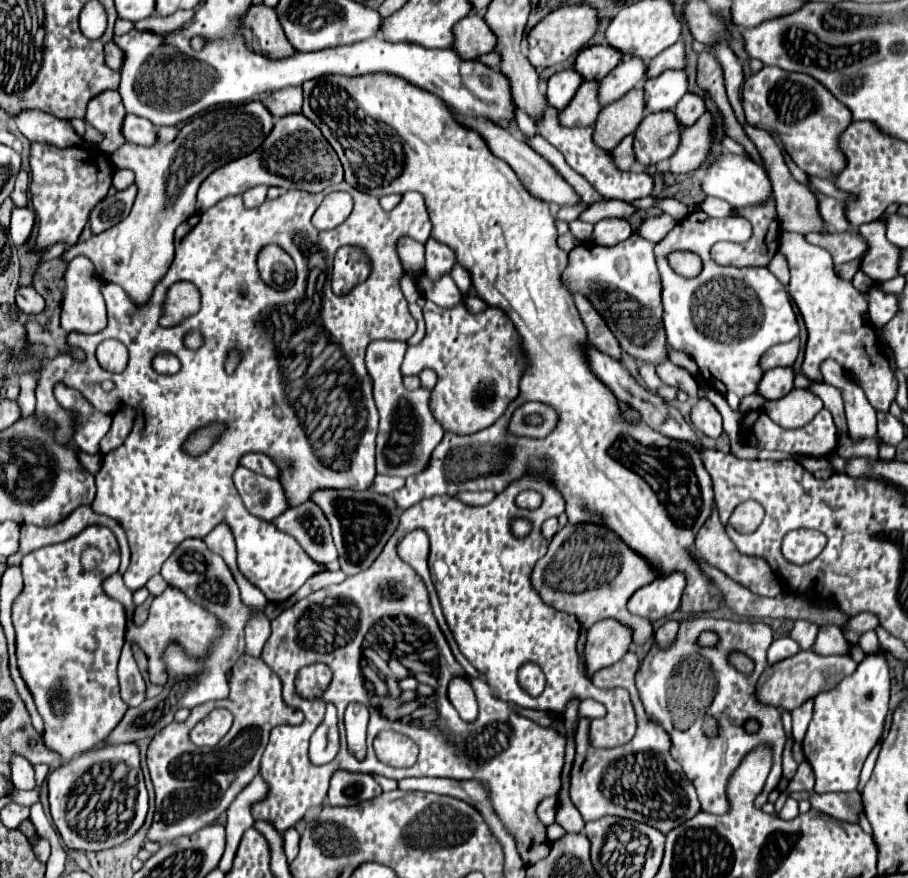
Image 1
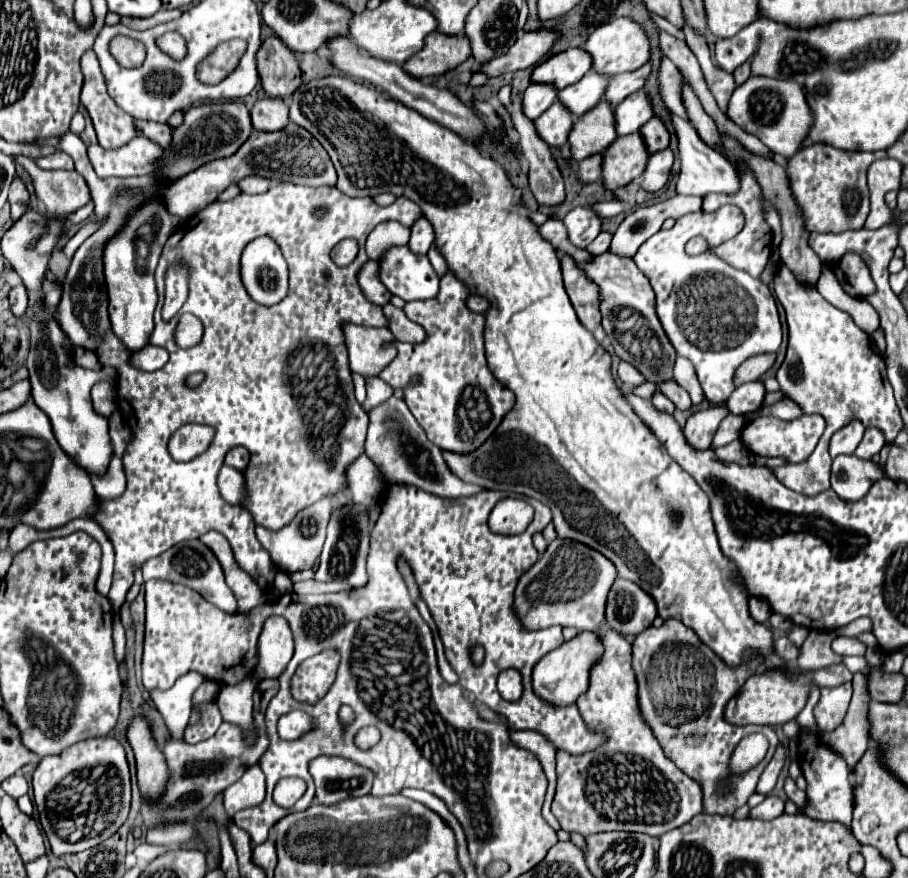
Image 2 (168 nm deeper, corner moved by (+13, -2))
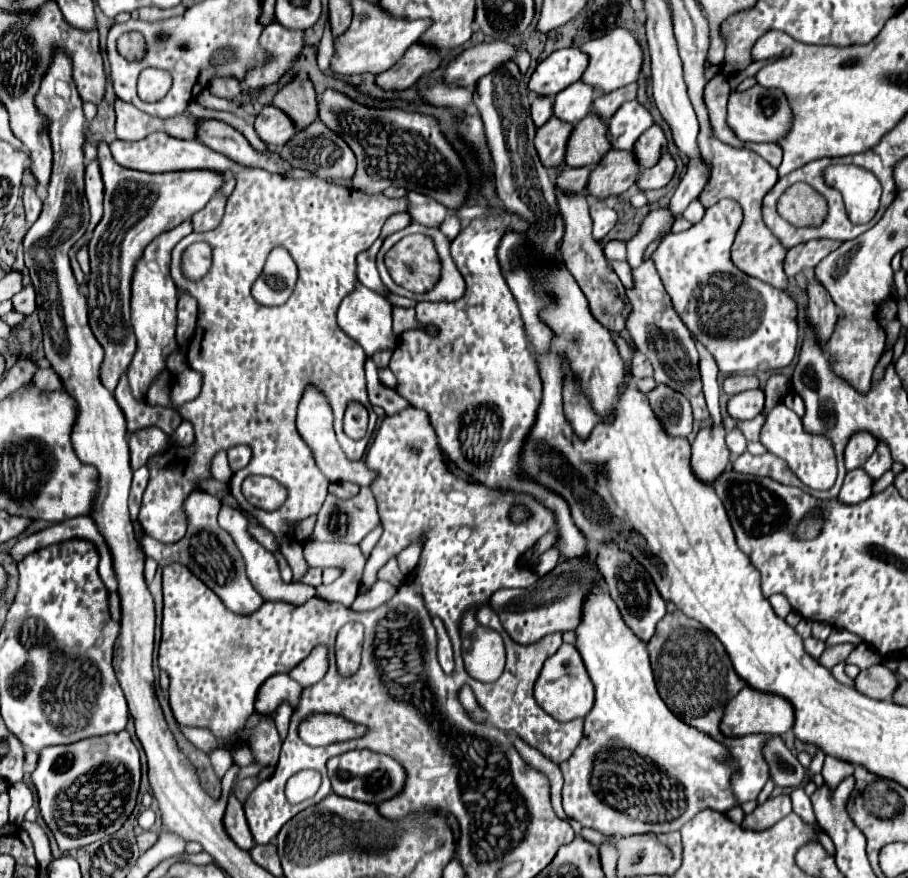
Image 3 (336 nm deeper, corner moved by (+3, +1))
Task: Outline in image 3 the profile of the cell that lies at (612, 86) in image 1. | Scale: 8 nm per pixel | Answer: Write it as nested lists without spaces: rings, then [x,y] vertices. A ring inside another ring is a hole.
[[[578,80],[576,84],[568,86],[566,90],[558,92],[554,98],[554,116],[564,122],[578,124],[590,110],[596,92],[590,84]]]

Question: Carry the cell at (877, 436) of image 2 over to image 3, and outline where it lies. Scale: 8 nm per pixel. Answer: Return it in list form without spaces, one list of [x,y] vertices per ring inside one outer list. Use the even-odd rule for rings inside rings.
[[[878,442],[874,454],[868,458],[868,462],[862,466],[874,480],[878,480],[886,470],[892,468],[892,458],[890,458],[890,450],[888,444]]]

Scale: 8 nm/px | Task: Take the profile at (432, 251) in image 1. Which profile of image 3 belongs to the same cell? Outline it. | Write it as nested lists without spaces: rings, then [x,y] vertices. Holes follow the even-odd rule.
[[[408,194],[408,214],[422,226],[428,228],[440,228],[440,224],[444,222],[444,218],[448,216],[448,210],[442,204],[436,204],[436,200],[428,200],[428,196],[420,196],[420,194]]]

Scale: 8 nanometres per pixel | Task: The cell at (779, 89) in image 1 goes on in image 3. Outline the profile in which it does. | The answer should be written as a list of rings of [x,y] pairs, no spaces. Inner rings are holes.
[[[760,84],[744,92],[732,90],[728,98],[728,126],[742,142],[776,142],[788,136],[792,128],[790,100],[778,88],[764,88]]]

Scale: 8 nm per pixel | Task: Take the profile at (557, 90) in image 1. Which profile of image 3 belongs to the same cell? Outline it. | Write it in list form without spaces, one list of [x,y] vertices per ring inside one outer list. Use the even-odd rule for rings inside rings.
[[[538,96],[532,102],[532,120],[536,126],[542,126],[554,114],[554,102],[548,96]]]

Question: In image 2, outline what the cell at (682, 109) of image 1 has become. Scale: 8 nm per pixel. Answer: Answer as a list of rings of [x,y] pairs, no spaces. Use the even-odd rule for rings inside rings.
[[[652,117],[652,119],[646,123],[646,127],[642,127],[640,135],[642,135],[642,139],[644,139],[644,143],[646,143],[650,155],[656,153],[656,151],[666,149],[668,143],[670,143],[670,135],[668,135],[664,123],[662,123],[660,119],[656,119],[656,117]]]

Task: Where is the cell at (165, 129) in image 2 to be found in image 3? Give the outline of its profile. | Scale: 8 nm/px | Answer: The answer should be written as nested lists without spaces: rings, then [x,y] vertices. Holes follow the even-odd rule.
[[[194,118],[196,122],[196,140],[226,158],[230,158],[236,164],[244,166],[258,166],[268,172],[286,172],[290,166],[272,152],[270,156],[254,152],[254,148],[248,144],[248,140],[232,126],[228,126],[222,120],[216,118]]]

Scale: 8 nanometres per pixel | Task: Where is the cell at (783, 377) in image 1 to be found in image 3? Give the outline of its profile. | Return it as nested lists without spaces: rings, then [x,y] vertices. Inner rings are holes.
[[[760,388],[746,390],[728,400],[728,414],[736,420],[752,420],[764,408],[764,392]]]

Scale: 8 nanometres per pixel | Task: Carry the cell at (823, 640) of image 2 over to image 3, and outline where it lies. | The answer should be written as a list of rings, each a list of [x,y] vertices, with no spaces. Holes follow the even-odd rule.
[[[860,644],[860,646],[856,646],[854,650],[852,650],[852,654],[846,658],[846,664],[856,664],[858,668],[870,668],[870,666],[874,666],[874,664],[878,664],[882,658],[880,658],[880,654],[870,646],[870,644]]]

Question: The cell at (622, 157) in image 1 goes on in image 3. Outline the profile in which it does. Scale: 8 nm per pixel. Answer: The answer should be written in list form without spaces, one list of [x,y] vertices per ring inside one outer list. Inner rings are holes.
[[[564,168],[564,176],[560,176],[560,188],[572,188],[572,192],[582,192],[588,186],[590,168]]]

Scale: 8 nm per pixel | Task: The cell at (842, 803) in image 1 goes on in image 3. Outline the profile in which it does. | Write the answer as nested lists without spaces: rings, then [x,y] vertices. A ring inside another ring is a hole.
[[[774,738],[766,744],[764,756],[770,764],[770,776],[776,782],[776,786],[800,786],[806,778],[806,770],[796,760],[794,754],[784,746],[782,738]]]

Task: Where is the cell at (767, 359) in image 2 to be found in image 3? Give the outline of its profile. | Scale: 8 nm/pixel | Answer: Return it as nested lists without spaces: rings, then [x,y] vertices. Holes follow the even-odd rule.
[[[732,376],[724,382],[724,392],[728,396],[734,396],[738,392],[744,392],[744,390],[752,390],[758,386],[758,378],[756,376]]]

